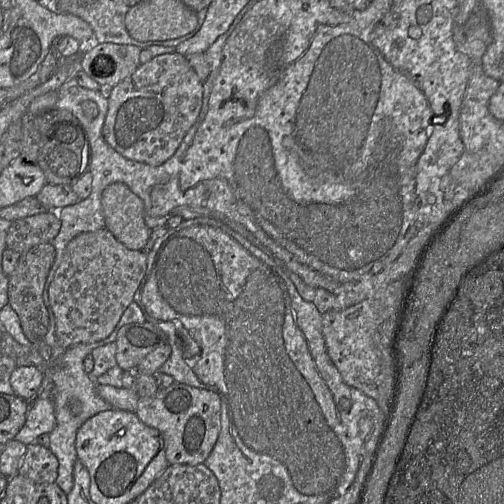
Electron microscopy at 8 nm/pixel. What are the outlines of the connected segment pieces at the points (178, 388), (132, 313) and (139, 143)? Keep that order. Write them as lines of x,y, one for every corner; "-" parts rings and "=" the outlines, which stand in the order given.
174,382
151,397
139,397
135,412
147,426
157,429
165,442
168,463
204,464
220,433
222,399
216,391
=
132,302
123,312
114,331
105,339
92,342
80,343
73,345
59,355
54,357
53,361
41,368
43,371
49,371
49,367
53,364
59,365
59,368
52,369
50,367
50,378
54,384
52,401
54,403
56,425
49,433
50,450
57,457
59,462
58,476
55,483
63,490
65,494
69,494
74,485
74,464
77,461
76,453
76,434
80,426
90,417
104,411
112,410
114,407
102,399
96,391
96,381
90,377
84,370
84,359
87,355
102,345
113,343
116,341
118,331
126,324
147,322
141,307
=
177,52
162,54
153,57
149,62
140,64
139,67
130,76
125,78
113,88
107,90
108,112
102,129
104,140
108,145
110,145
113,149
115,149
125,158
137,162
146,163
151,166
160,166
175,154
184,136
197,121
203,102
203,81
199,79
197,73
187,61
186,57

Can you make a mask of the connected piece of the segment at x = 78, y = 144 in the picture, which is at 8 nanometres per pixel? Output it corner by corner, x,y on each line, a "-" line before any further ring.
53,108
35,116
27,115
21,118
22,127
22,152
25,160
38,165
48,183
57,185
73,185
86,172
90,172
91,154
85,130
80,121
69,111

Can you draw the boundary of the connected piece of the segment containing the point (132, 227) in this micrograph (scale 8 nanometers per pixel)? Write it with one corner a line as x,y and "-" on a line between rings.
121,182
109,185
102,195
105,227
128,249
144,251
151,237
145,222
144,202

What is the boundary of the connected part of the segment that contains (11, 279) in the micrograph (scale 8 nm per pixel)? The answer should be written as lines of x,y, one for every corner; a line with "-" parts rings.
52,243
39,244
20,255
15,270
8,276
8,304
18,315
23,333
31,343
42,343
49,328
49,315
43,301
43,289
54,258
55,248

